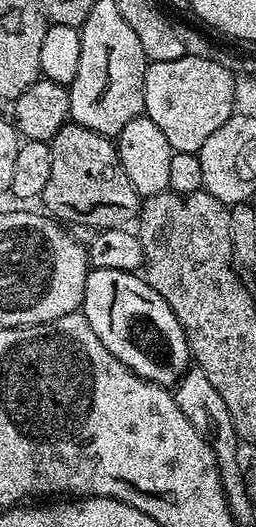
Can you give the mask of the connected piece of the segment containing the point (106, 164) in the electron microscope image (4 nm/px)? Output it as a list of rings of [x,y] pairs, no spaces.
[[[68,122],[48,143],[52,150],[52,170],[40,200],[46,203],[45,211],[53,219],[70,226],[83,223],[101,230],[129,225],[137,217],[140,197],[132,182],[128,182],[128,174],[124,174],[117,143],[111,137]]]

